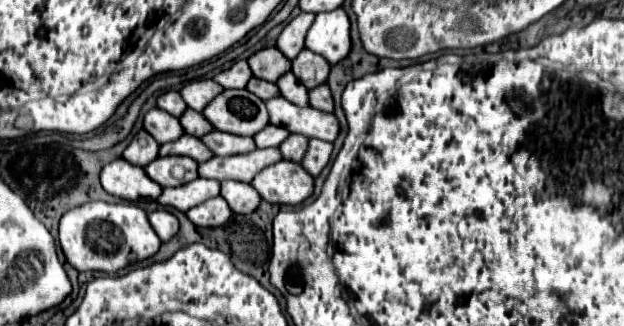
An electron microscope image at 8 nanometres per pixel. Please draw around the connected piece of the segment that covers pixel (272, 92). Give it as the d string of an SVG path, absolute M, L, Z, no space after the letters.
M256 77L250 79L250 83L248 83L246 89L250 93L258 95L262 101L268 101L272 97L280 97L280 89L278 89L276 83L268 83L268 81L262 81L262 79L256 79Z

